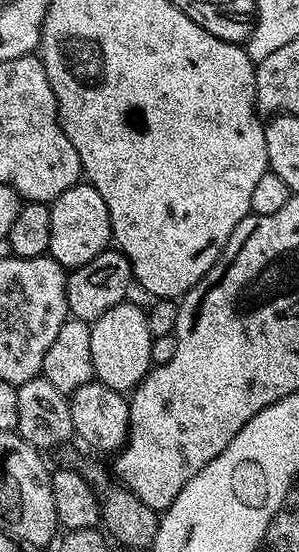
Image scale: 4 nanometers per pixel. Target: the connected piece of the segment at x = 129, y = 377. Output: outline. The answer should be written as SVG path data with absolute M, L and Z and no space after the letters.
M132 301L113 305L91 324L89 350L93 353L95 379L109 389L120 393L130 393L142 383L153 366L151 346L153 340L149 333L146 310Z

